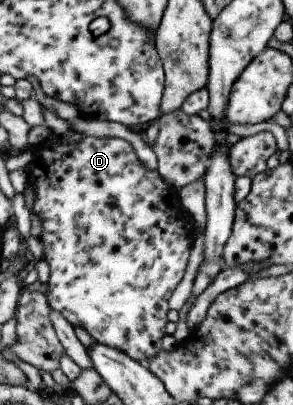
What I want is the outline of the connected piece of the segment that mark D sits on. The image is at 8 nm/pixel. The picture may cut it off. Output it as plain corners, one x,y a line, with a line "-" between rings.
53,132
45,142
37,146
30,146
33,166
30,166
29,179
34,190
34,202
30,211
40,218
42,232
39,236
43,245
43,260
50,267
50,277
46,291
49,307
60,312
68,323
80,326
88,335
99,344
114,348
130,356
132,360
145,364
162,350
162,338
166,335
164,330
168,324
167,314
169,311
168,300
174,292
174,288
180,284
180,280
186,273
189,264
192,246
194,246
193,229
196,224
190,220
190,213
179,202
179,190
160,176
157,170
146,168
136,155
134,148
126,140
118,138
97,138
92,135
83,136
82,140
71,141
61,138

